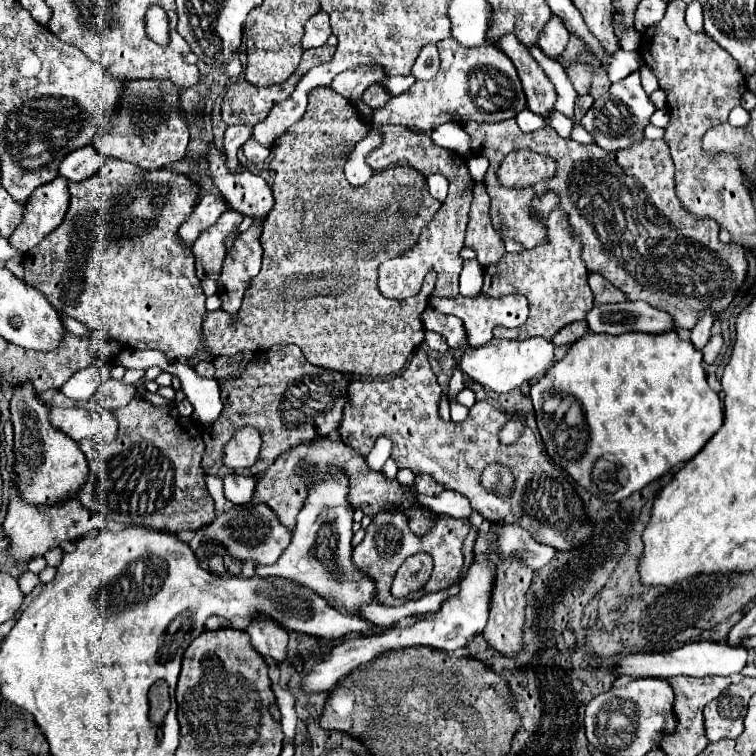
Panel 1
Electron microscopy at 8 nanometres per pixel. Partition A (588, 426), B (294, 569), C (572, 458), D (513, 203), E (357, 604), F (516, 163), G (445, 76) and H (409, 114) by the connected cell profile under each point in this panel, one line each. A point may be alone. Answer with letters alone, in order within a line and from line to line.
A C
B E
D
F
G H

